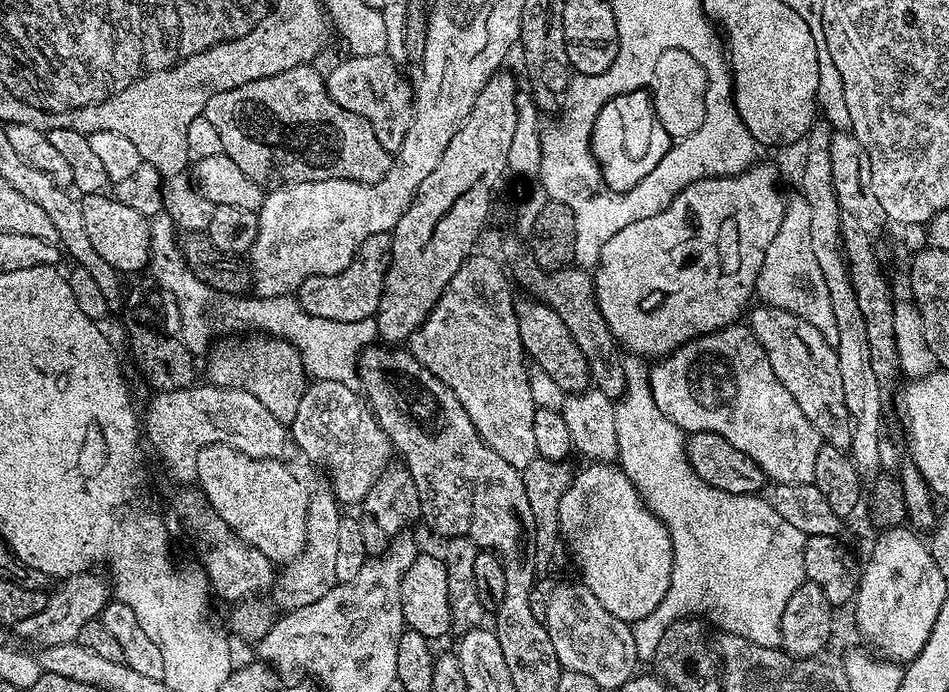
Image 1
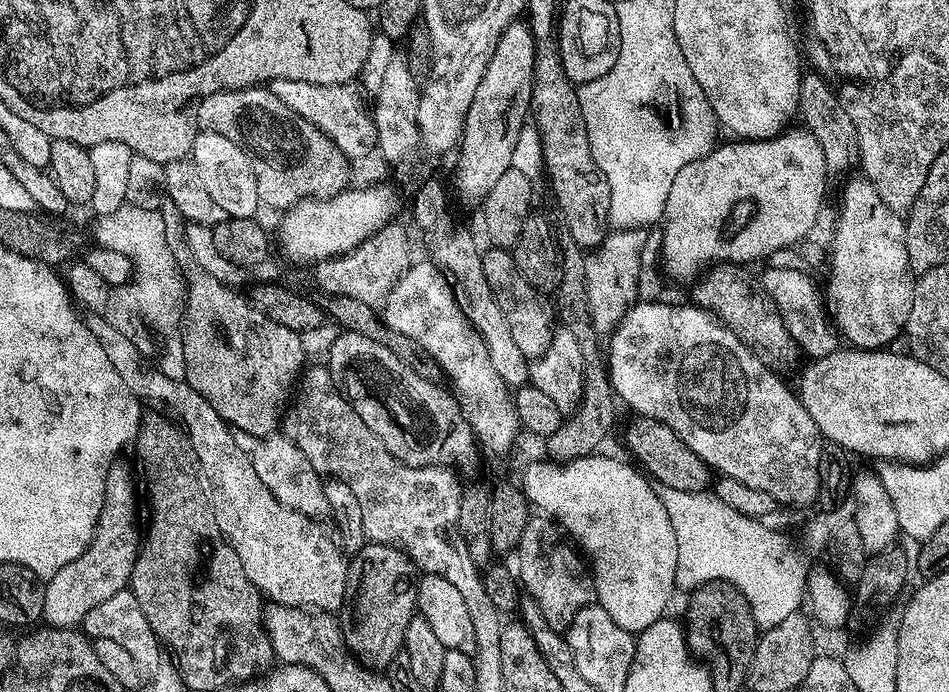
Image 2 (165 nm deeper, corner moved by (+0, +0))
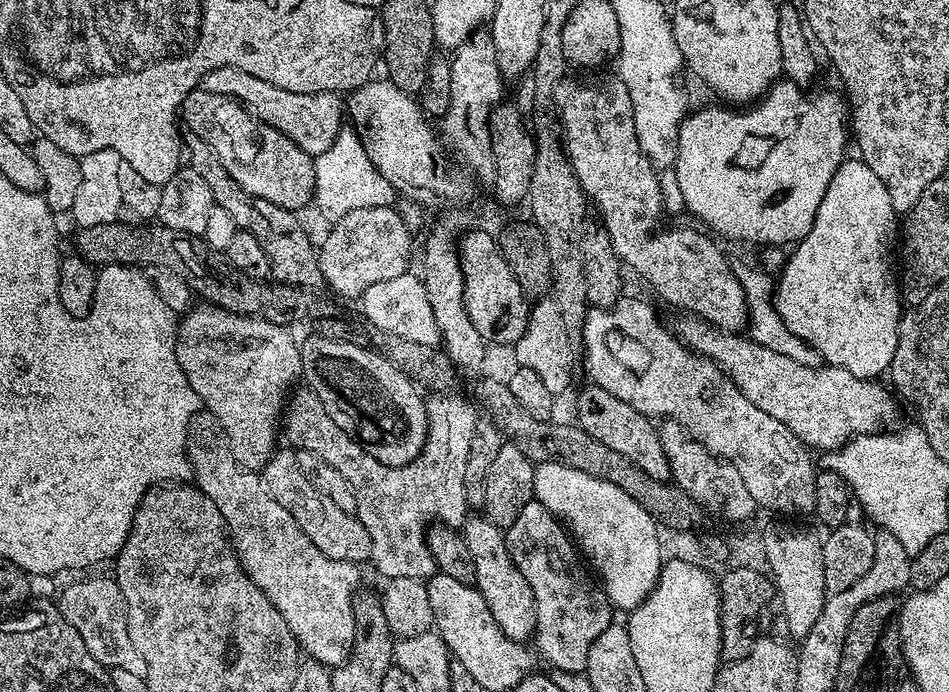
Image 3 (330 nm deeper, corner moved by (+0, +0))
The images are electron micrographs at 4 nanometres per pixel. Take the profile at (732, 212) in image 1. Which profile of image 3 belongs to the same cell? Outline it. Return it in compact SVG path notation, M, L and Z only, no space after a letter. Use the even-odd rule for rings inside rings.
M781 79L751 106L739 110L732 106L700 108L685 115L678 132L674 171L678 186L682 186L684 208L692 211L709 233L787 246L810 234L818 206L822 206L834 174L846 159L848 144L850 148L850 105L839 91L816 92L813 96L804 92L801 85Z

